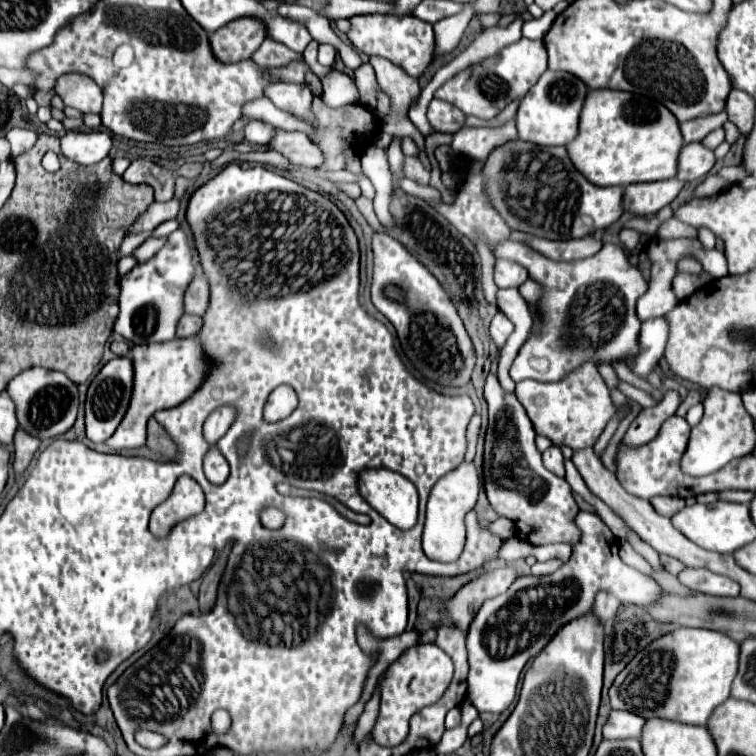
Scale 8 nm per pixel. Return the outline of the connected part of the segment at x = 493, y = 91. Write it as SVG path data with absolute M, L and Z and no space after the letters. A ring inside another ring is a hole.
M519 39L503 47L491 61L483 61L483 63L467 67L465 71L459 71L455 77L443 83L435 91L435 95L437 99L453 103L463 113L471 113L479 119L491 121L515 97L523 97L537 83L537 79L543 75L545 69L547 69L547 51L545 51L543 41Z

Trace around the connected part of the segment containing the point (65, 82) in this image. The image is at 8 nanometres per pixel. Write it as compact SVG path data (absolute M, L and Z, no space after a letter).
M61 75L61 79L57 79L55 93L67 107L75 107L81 113L101 113L103 109L103 89L89 75Z

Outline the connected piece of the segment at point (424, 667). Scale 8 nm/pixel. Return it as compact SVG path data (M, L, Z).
M435 643L417 645L405 651L403 657L399 657L391 665L391 669L387 671L387 679L381 685L381 709L379 709L379 719L373 727L373 737L377 739L377 743L385 747L399 745L407 737L409 719L421 707L435 703L449 687L451 677L453 677L453 661Z

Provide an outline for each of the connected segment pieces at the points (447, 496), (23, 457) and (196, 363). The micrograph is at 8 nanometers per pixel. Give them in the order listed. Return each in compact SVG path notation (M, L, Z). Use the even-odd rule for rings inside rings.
M461 463L457 469L449 471L449 475L443 475L435 483L429 495L427 521L425 521L425 531L423 531L423 551L429 559L455 561L461 555L463 543L465 543L463 517L475 507L479 487L481 487L481 481L473 463Z
M19 429L19 431L15 433L15 457L13 457L13 469L15 469L17 475L21 475L21 473L29 467L29 463L31 463L35 451L39 449L39 443L41 443L39 437L33 437L33 435L29 435L29 433L23 431L23 429Z
M197 337L173 339L169 343L149 343L133 347L133 367L135 367L135 383L133 383L133 399L121 427L107 439L107 445L115 451L121 449L137 449L145 445L145 427L149 417L155 411L171 409L187 401L211 373L213 361L207 355L205 347Z

